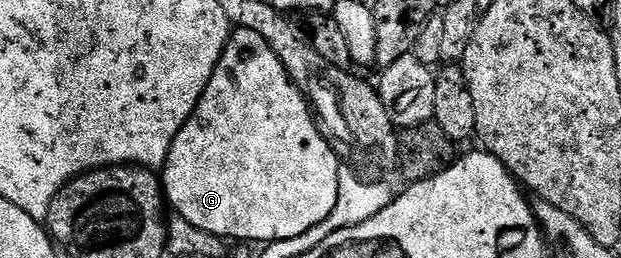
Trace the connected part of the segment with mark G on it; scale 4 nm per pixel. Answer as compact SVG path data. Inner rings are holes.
M234 28L230 34L230 41L226 43L224 54L216 66L196 110L190 115L188 122L180 130L180 134L176 134L176 138L172 142L172 150L161 169L160 179L164 189L165 203L177 215L188 218L188 222L192 222L192 226L200 226L200 230L208 230L208 234L216 234L229 238L231 241L233 241L232 239L242 240L238 242L248 242L244 240L271 242L284 238L296 238L300 234L312 230L312 226L324 222L336 206L340 158L334 153L334 144L322 137L322 132L318 129L318 124L314 121L314 116L310 113L310 108L302 96L305 96L303 89L291 80L290 75L284 70L280 58L276 58L272 46L268 46L268 42L264 42L264 38L260 38L260 34L256 34L256 30Z

